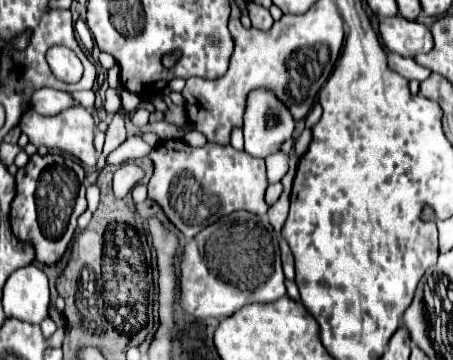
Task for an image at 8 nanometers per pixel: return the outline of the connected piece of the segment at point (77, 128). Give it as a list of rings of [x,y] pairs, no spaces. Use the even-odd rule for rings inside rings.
[[[73,107],[73,109],[65,109],[53,117],[45,117],[45,115],[37,115],[37,113],[27,113],[21,117],[19,123],[21,131],[29,137],[29,141],[35,147],[45,145],[47,149],[59,149],[63,153],[69,153],[73,157],[77,157],[81,163],[95,167],[97,165],[97,155],[95,155],[95,147],[93,147],[93,135],[95,135],[95,121],[93,115],[89,111],[85,111],[83,107]]]

